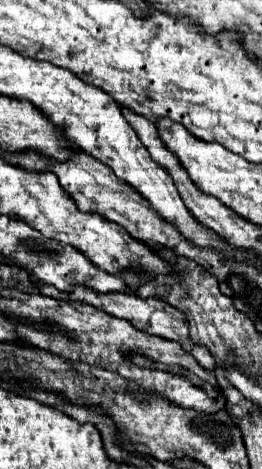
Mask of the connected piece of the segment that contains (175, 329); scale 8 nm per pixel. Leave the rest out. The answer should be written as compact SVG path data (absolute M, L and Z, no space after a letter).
M76 286L68 296L60 296L62 300L68 300L68 302L82 302L82 304L88 304L88 306L94 306L98 310L104 310L106 314L110 316L116 316L116 318L124 318L128 320L134 328L146 332L146 334L154 334L154 336L160 336L160 338L166 338L166 340L176 340L182 344L182 348L192 354L198 364L206 370L214 370L216 364L214 364L214 356L204 348L204 346L196 346L192 340L190 340L190 334L188 334L188 322L186 322L186 316L172 308L170 304L166 304L160 298L140 298L136 296L134 292L106 292L106 294L100 294L92 288L84 288L84 286Z

